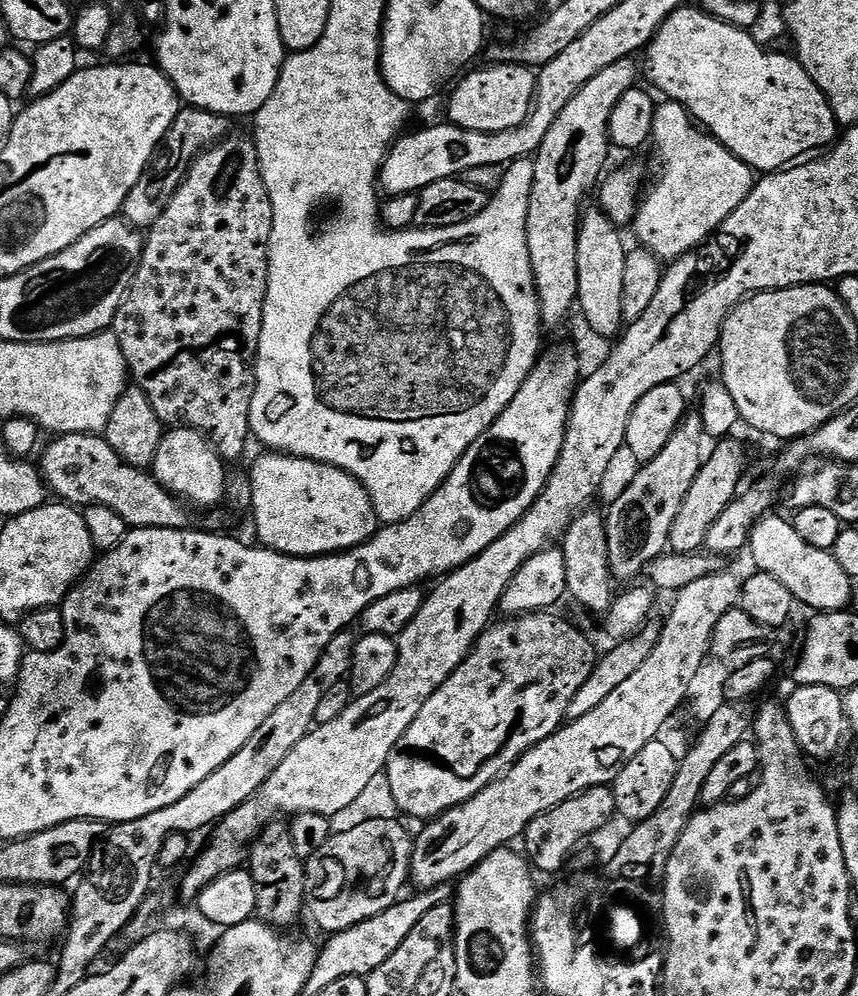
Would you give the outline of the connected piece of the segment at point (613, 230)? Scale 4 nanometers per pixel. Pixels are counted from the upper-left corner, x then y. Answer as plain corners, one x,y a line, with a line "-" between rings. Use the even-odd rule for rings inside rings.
592,206
580,217
580,229
578,230
578,312
584,315
588,328
597,332
600,336
612,336
616,338
621,335
625,327
624,315
622,314
622,286
626,282
626,258
629,249
624,248
624,240
620,237
621,229
614,223
599,207

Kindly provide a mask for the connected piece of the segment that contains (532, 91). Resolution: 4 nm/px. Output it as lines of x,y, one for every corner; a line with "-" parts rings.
493,63
491,67
480,68
472,73
469,71
455,85
457,88
451,89
453,92
448,100
447,119
457,128
475,132
501,132
522,126
531,114
536,98
537,73
523,64

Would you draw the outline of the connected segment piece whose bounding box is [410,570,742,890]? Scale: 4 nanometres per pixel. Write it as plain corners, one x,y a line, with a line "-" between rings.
731,570
715,572
706,578
698,578
698,582
690,582
680,592
675,593
672,604
672,613
668,620
663,621
664,629
658,638
658,646
650,650
650,658
642,662
641,668
633,674
627,682
622,682
598,710
590,710
586,718
565,723
550,738
538,742
518,760
500,779
490,786
482,789
473,800
451,808
449,812
436,817
423,825
424,828
415,837
412,845
412,874
411,883
417,884
420,890
438,887
440,883
453,883
457,878
463,878
477,868
489,854
499,848
511,845
512,841
519,840
524,835
526,826
538,818
546,810
574,798
588,788
602,788
611,786
622,774
626,762
656,738
662,724
677,715
685,707
690,690
690,682
696,677
698,670
709,659
712,650
712,635
714,626
729,610
740,603
741,577
736,577

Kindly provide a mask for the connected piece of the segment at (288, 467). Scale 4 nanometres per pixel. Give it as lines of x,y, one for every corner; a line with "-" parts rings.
269,451
268,473
254,509
261,545
287,556
331,556
372,539
378,531
370,494
356,477
329,464

